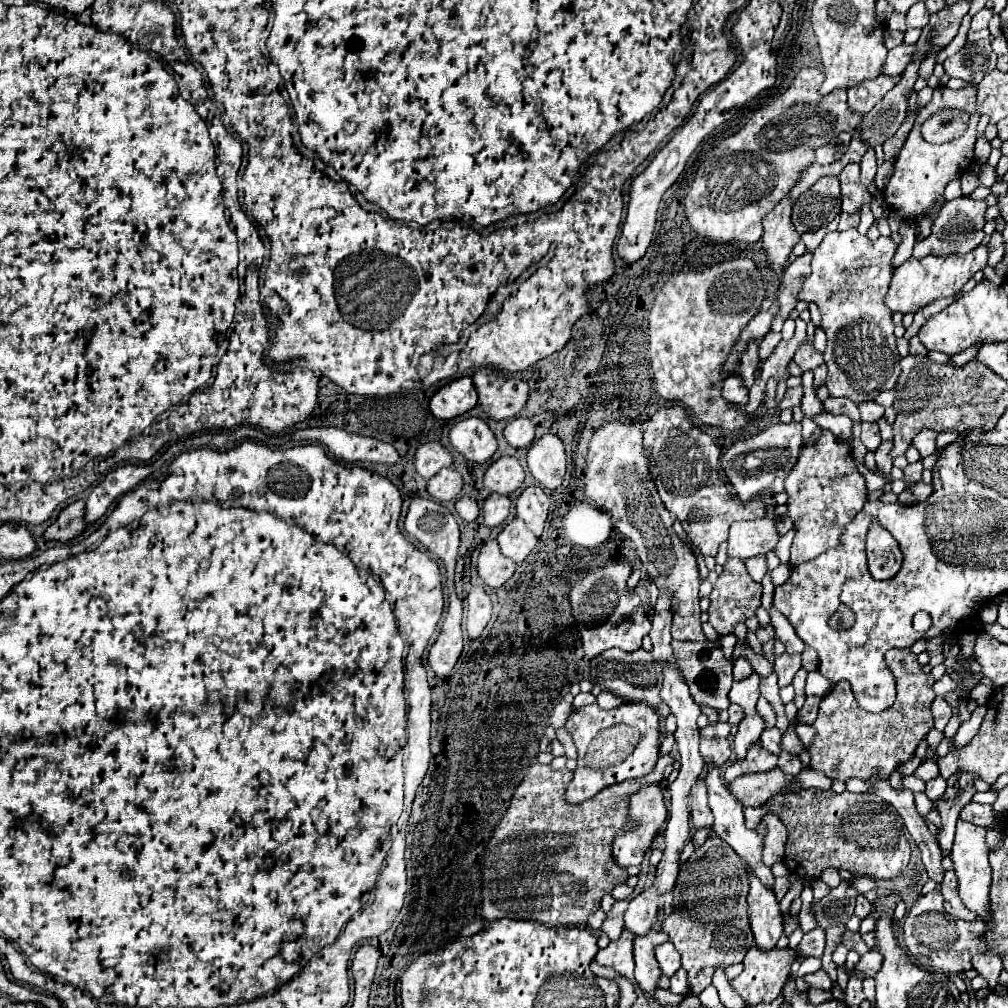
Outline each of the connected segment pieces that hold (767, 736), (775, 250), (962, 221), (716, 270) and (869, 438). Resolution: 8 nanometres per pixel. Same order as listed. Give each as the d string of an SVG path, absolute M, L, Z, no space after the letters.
M776 726L774 728L766 728L762 732L762 736L760 736L760 742L762 742L762 746L768 752L772 752L774 756L778 756L780 754L780 736L782 736L782 732Z
M784 198L770 214L762 218L762 226L764 226L762 244L764 244L766 262L770 270L776 274L782 274L792 248L800 240L800 234L794 230L790 222L790 214L792 214L790 210L792 210L792 202Z
M966 196L950 200L942 206L942 210L938 212L934 226L932 226L932 234L928 238L916 240L914 244L914 252L912 258L924 258L928 254L932 256L952 256L952 254L966 254L970 250L974 250L982 238L982 226L984 226L984 212L986 212L986 202L984 200L970 200Z
M750 258L726 260L698 272L666 276L656 286L656 298L648 314L648 362L656 392L664 400L678 400L708 426L742 430L752 416L728 406L722 398L720 368L738 340L740 330L760 312L764 284Z
M862 422L862 442L868 450L876 450L880 446L880 432L878 432L878 424L870 424L870 422Z

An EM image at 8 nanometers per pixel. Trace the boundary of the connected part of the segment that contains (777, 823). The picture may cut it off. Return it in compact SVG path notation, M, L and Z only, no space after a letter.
M772 812L762 816L760 824L764 824L766 830L768 830L766 836L764 836L762 862L766 866L772 866L774 862L782 862L784 860L784 844L786 844L786 826Z

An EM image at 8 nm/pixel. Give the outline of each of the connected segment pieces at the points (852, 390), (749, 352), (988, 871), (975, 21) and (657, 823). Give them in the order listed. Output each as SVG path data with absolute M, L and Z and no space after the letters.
M858 230L846 232L830 232L824 236L822 244L814 250L812 258L812 274L806 278L798 300L816 302L822 314L822 326L828 336L828 346L824 350L824 362L828 364L826 386L830 396L848 396L852 402L860 404L866 400L874 400L880 392L894 388L900 370L900 354L896 350L894 322L892 310L884 304L884 296L890 286L892 266L890 260L896 252L896 242L890 236L880 236L876 242L870 242L866 236L858 234Z
M754 340L754 342L748 344L746 352L742 354L742 364L740 364L740 368L738 368L738 374L744 378L746 388L752 386L752 382L754 382L754 372L756 372L756 368L758 368L758 364L760 364L760 358L758 358L758 340Z
M958 820L956 824L956 838L954 846L950 852L950 858L954 862L954 872L958 878L958 892L966 908L974 910L982 920L986 918L986 908L988 908L988 888L990 888L990 878L992 878L992 868L988 862L988 848L984 844L986 828L974 826L966 820Z
M982 8L982 10L972 18L970 30L982 30L982 28L986 28L988 22L990 22L990 18L992 18L992 10L990 10L990 8Z
M646 784L642 786L638 792L634 792L634 796L630 796L630 808L628 808L628 816L630 816L630 824L634 826L632 830L622 830L618 832L618 836L614 838L612 850L614 850L614 858L618 866L638 866L646 854L646 850L652 844L652 838L658 834L658 830L662 828L664 820L666 820L666 806L664 806L664 796L658 784Z

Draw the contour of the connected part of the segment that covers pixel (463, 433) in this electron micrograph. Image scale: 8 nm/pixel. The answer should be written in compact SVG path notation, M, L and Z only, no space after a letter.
M464 418L450 428L450 444L470 462L486 462L496 452L494 432L482 418Z

